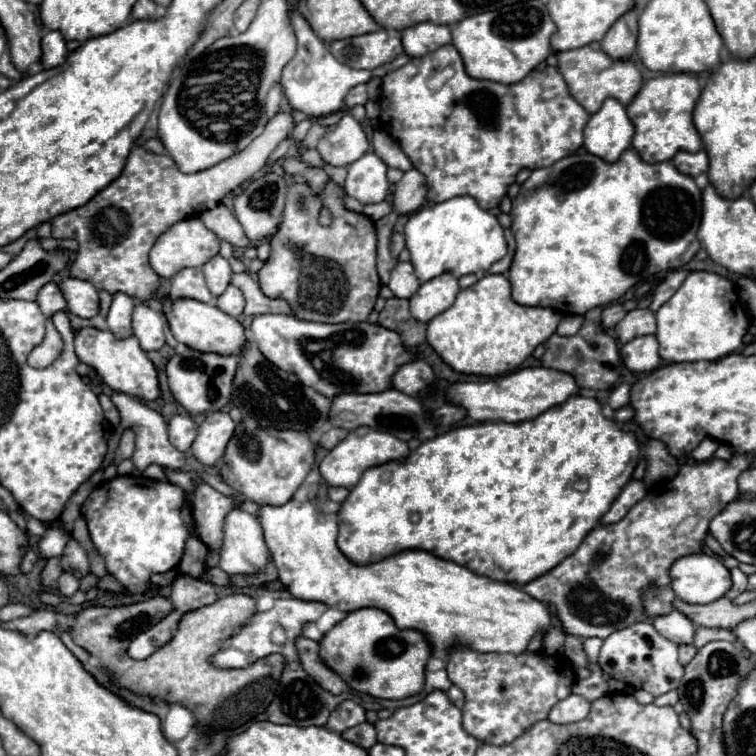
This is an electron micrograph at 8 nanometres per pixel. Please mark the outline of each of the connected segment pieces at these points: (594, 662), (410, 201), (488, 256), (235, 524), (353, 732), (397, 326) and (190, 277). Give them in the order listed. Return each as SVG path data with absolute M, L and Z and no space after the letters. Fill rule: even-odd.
M586 637L584 639L584 649L588 653L592 671L598 671L598 651L600 651L600 647L602 647L602 639L598 639L598 637Z
M418 169L406 171L394 189L394 201L392 201L394 211L398 215L408 215L416 211L424 203L426 193L428 193L428 187L426 187L424 175Z
M454 197L418 209L410 215L404 235L412 257L410 263L420 281L430 281L430 277L438 277L438 273L454 273L454 277L482 273L506 255L506 239L498 219L482 209L472 197Z
M232 509L224 523L224 545L218 567L230 575L256 575L266 569L268 561L270 553L256 517L242 509Z
M360 723L352 729L346 729L342 733L342 737L362 749L370 749L376 743L376 729L370 723Z
M386 299L386 307L378 315L378 325L396 331L402 337L404 347L418 347L426 339L426 323L420 323L410 315L408 299Z
M198 267L182 269L170 281L172 281L172 289L170 289L172 299L188 297L196 301L214 301L214 295L208 291L206 281L202 277L202 269Z

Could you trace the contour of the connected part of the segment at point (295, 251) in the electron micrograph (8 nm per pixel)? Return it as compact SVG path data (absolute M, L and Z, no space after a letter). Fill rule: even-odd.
M328 181L318 195L310 191L308 183L292 183L288 187L282 223L270 237L270 257L258 271L258 283L268 297L290 301L298 319L320 323L364 321L374 309L380 289L374 221L362 213L348 211L342 203L344 195L344 187L334 181ZM298 199L306 203L300 205ZM320 207L330 207L334 215L330 227L318 223Z

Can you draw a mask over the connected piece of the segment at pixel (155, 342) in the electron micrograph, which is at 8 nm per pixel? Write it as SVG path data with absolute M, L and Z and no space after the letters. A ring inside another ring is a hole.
M138 303L132 313L132 329L144 351L154 351L164 345L164 323L158 311Z

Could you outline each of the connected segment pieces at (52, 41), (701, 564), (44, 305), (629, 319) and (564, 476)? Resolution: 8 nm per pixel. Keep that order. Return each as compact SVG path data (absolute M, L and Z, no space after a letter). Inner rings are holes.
M48 31L42 37L42 57L40 63L44 69L54 69L58 65L62 65L68 57L68 49L66 49L66 41L62 37L62 33L58 31Z
M704 553L676 559L670 567L670 579L676 597L694 605L716 601L730 589L730 571L720 559Z
M50 281L50 285L44 285L40 289L36 303L40 305L40 309L48 317L54 315L54 313L58 313L58 311L64 311L66 309L66 299L64 299L64 295L62 295L62 291L60 291L60 287L58 287L56 281Z
M634 309L616 325L616 335L620 343L652 333L656 333L656 315L650 309Z
M572 395L568 401L564 401L558 407L552 407L538 415L536 419L522 421L522 423L474 423L474 425L462 425L454 427L452 431L438 433L434 439L424 441L418 449L414 449L404 461L390 461L378 467L370 467L364 471L358 485L350 491L348 499L340 505L338 511L338 547L350 561L378 561L378 557L386 557L386 553L396 553L398 549L426 549L442 559L450 559L458 565L466 565L476 573L490 575L494 579L500 579L508 583L520 583L532 581L534 577L540 577L542 573L554 569L558 561L564 561L574 549L582 543L586 533L590 533L602 519L602 515L610 509L612 501L618 497L622 487L632 479L634 467L640 459L640 445L632 431L622 431L614 419L608 419L602 415L602 405L594 397L584 395ZM586 479L588 487L586 491L580 491L578 483Z

